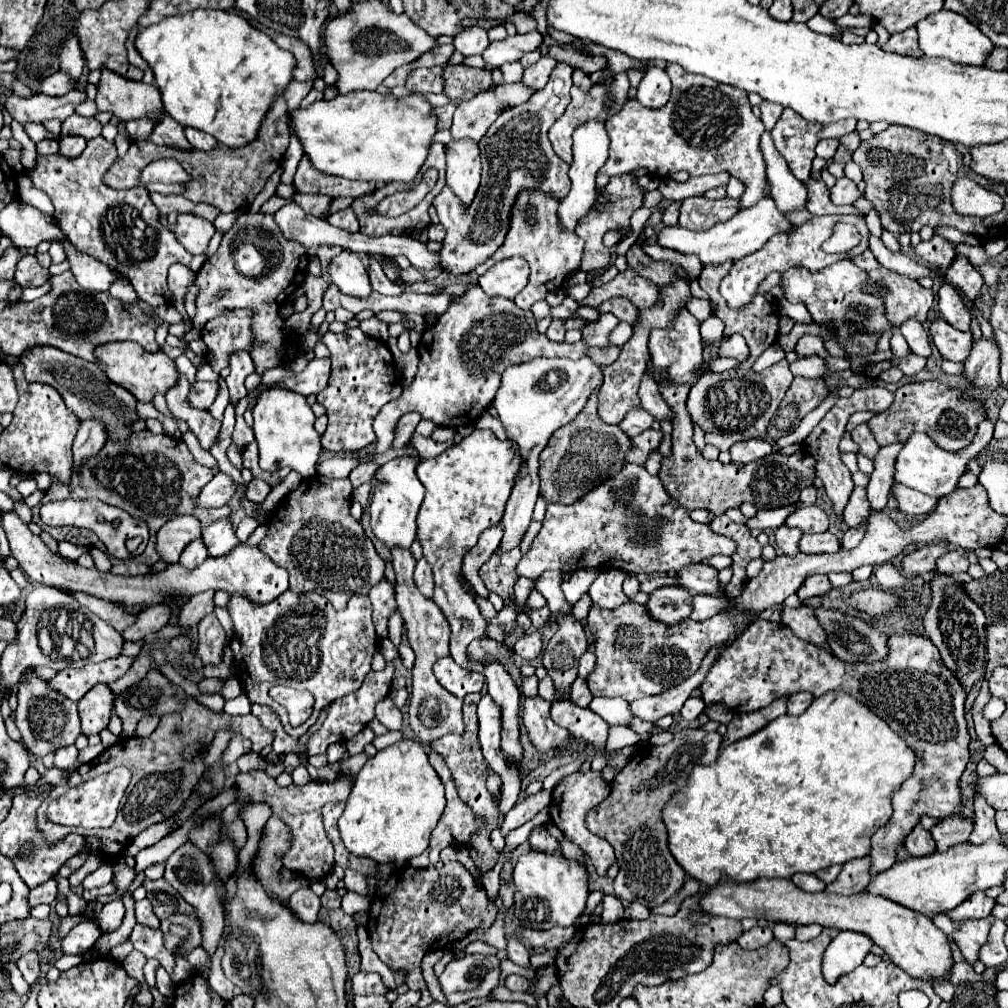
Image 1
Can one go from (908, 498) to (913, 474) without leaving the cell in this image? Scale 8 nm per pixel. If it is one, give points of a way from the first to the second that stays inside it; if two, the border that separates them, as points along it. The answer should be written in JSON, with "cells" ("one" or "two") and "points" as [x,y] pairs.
{"cells":"two","points":[[894,482],[902,483],[911,489],[915,489],[915,491],[920,491],[938,500]]}

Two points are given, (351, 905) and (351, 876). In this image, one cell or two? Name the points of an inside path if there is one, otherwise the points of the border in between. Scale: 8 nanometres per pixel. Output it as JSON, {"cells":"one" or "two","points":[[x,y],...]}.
{"cells":"two","points":[[348,891],[358,893],[362,896],[371,895]]}

